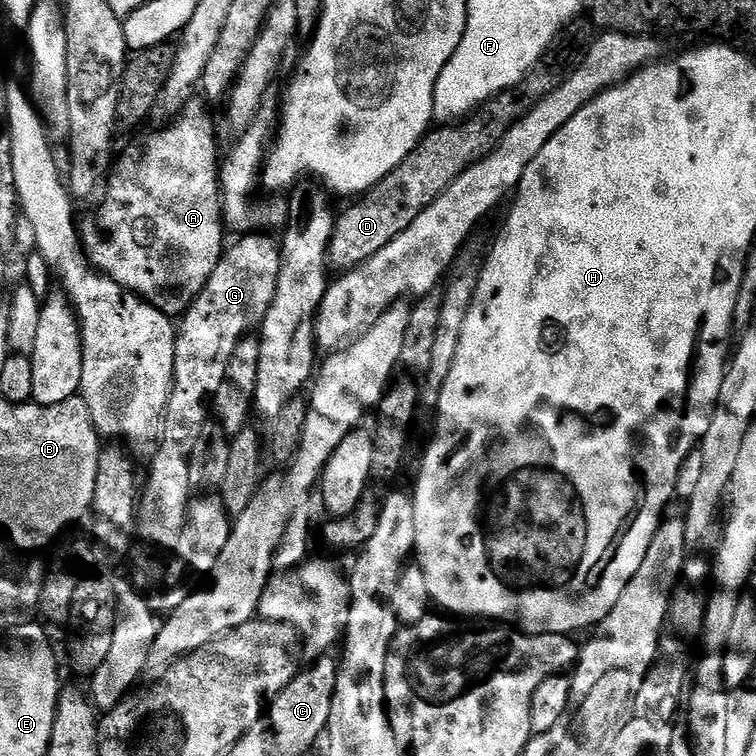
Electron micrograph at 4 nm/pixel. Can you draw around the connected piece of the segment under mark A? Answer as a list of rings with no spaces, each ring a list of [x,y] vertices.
[[[199,99],[189,100],[173,119],[177,120],[169,128],[154,133],[140,152],[128,152],[113,163],[102,189],[104,201],[100,204],[100,228],[104,233],[92,232],[82,240],[87,259],[97,272],[173,318],[188,311],[226,251],[220,190],[222,156],[216,153],[212,116],[204,109],[205,101]]]

